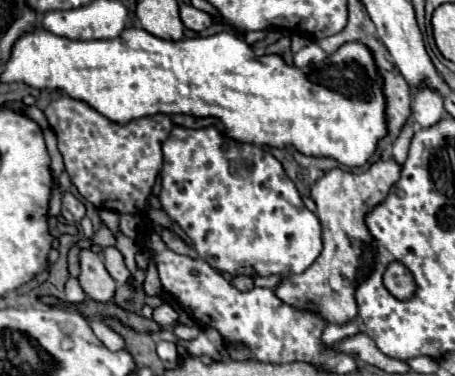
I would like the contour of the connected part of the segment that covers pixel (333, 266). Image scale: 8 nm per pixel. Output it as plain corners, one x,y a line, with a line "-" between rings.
380,158
362,174
344,172
340,168
332,168
324,172
312,186
312,198
318,206
316,216
322,224
322,252
314,260
310,268
302,274
290,274
280,280
276,286
276,296
286,304
308,308
318,314
326,322
344,324
358,316
358,304
354,298
356,288
368,280
374,272
374,244
372,234
366,226
366,214
372,212
388,194
390,186
400,178
400,164
394,158

